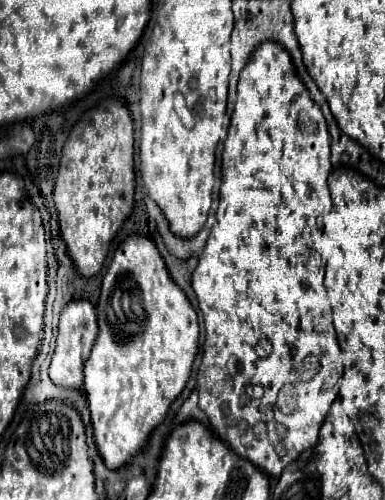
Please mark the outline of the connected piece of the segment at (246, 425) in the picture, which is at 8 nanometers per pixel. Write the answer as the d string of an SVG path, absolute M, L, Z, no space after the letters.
M263 41L261 45L255 47L251 53L245 69L239 75L239 85L237 85L237 101L235 101L235 111L231 115L231 125L227 131L227 141L223 149L223 163L221 163L221 189L219 189L219 207L215 213L215 223L211 229L211 235L207 239L207 245L203 249L203 255L193 271L191 287L197 295L199 309L203 313L205 321L205 353L199 365L199 407L207 413L207 419L211 427L219 433L223 441L229 443L229 447L249 459L253 465L261 467L265 473L279 477L283 467L289 465L291 461L297 459L299 453L313 449L317 445L317 435L319 427L325 421L331 403L337 397L337 383L343 375L343 353L335 337L335 327L333 327L333 315L331 315L331 305L325 295L325 273L323 280L323 269L325 269L325 257L329 257L329 249L325 247L325 241L320 251L313 247L313 243L319 241L321 227L323 225L323 213L331 207L331 195L329 195L329 173L331 173L331 161L329 161L329 131L323 115L315 115L315 101L311 99L309 91L305 89L303 81L297 77L297 71L293 69L293 61L281 45L275 41Z

